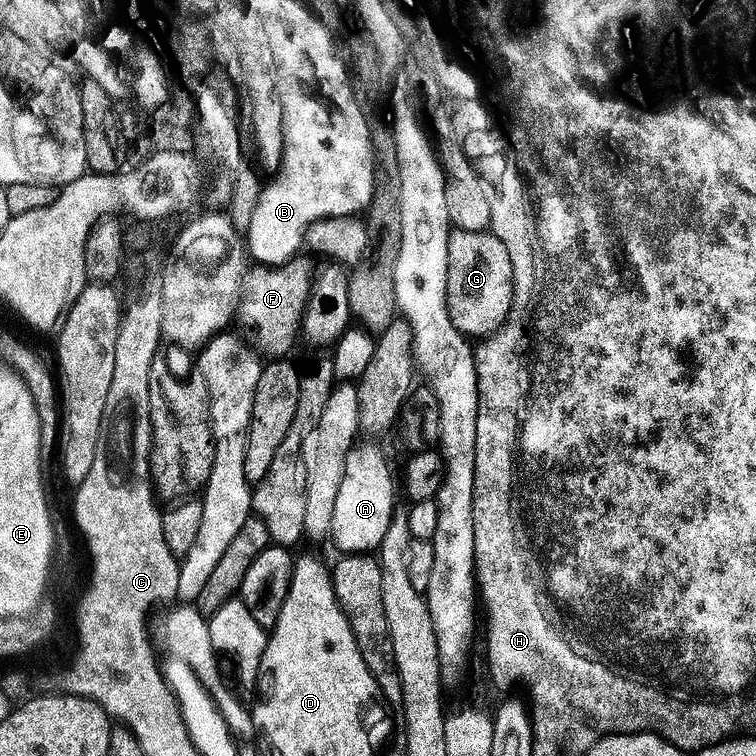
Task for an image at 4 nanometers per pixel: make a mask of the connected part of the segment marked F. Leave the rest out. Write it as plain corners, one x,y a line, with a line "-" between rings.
302,258
292,259
280,268
256,266
249,271
244,279
244,289
240,291
238,324
245,328
243,331
250,337
251,343
265,357
287,357
288,351
295,346
296,335
298,338
302,332
313,283
312,264

